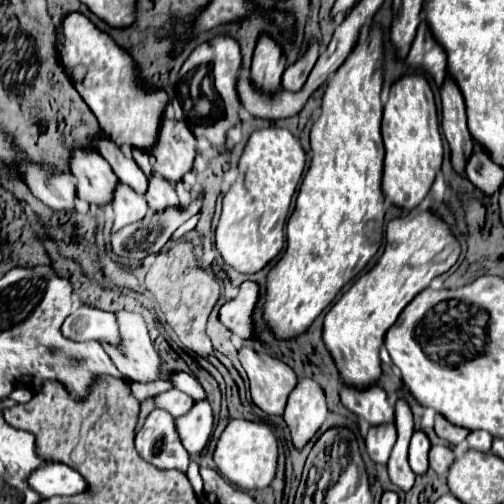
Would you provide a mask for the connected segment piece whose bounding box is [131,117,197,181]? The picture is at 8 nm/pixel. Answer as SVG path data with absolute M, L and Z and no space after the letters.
M163 117L157 147L151 147L151 151L131 149L131 153L145 175L157 173L169 181L181 181L181 177L191 171L197 155L195 135L191 135L187 123Z

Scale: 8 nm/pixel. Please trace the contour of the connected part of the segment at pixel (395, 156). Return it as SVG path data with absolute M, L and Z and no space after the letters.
M403 75L393 87L383 111L381 125L385 141L383 193L389 203L415 209L429 193L443 161L443 141L431 83L423 75Z

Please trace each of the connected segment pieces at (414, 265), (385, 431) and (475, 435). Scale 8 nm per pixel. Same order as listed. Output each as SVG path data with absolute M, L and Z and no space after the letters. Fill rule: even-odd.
M429 209L419 213L405 211L399 219L389 221L385 237L387 245L375 267L363 273L325 315L323 341L335 359L343 383L355 387L367 387L379 379L379 347L387 329L397 321L405 305L429 287L433 277L447 273L461 255L461 245L449 225Z
M383 423L383 427L369 427L365 437L367 453L375 463L387 463L391 455L391 447L395 445L395 423Z
M471 431L471 435L467 435L467 445L469 449L477 449L477 451L491 451L491 441L493 437L487 431Z

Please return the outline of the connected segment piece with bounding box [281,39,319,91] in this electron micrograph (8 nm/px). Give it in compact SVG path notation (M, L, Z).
M311 39L305 55L299 57L293 65L289 65L289 67L285 69L281 85L283 85L285 89L289 89L289 91L299 91L299 89L305 85L307 75L311 73L317 57L319 57L319 41L317 41L317 39Z

